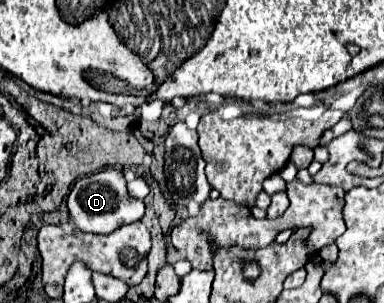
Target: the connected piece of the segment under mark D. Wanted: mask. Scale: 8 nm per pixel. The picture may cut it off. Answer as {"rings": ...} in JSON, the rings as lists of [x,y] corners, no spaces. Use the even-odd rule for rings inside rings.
{"rings":[[[111,168],[77,180],[67,198],[67,208],[69,208],[69,216],[71,216],[73,224],[81,232],[91,232],[91,234],[111,234],[125,224],[141,220],[141,216],[145,214],[143,200],[131,198],[127,194],[123,174],[117,170],[111,170]]]}

